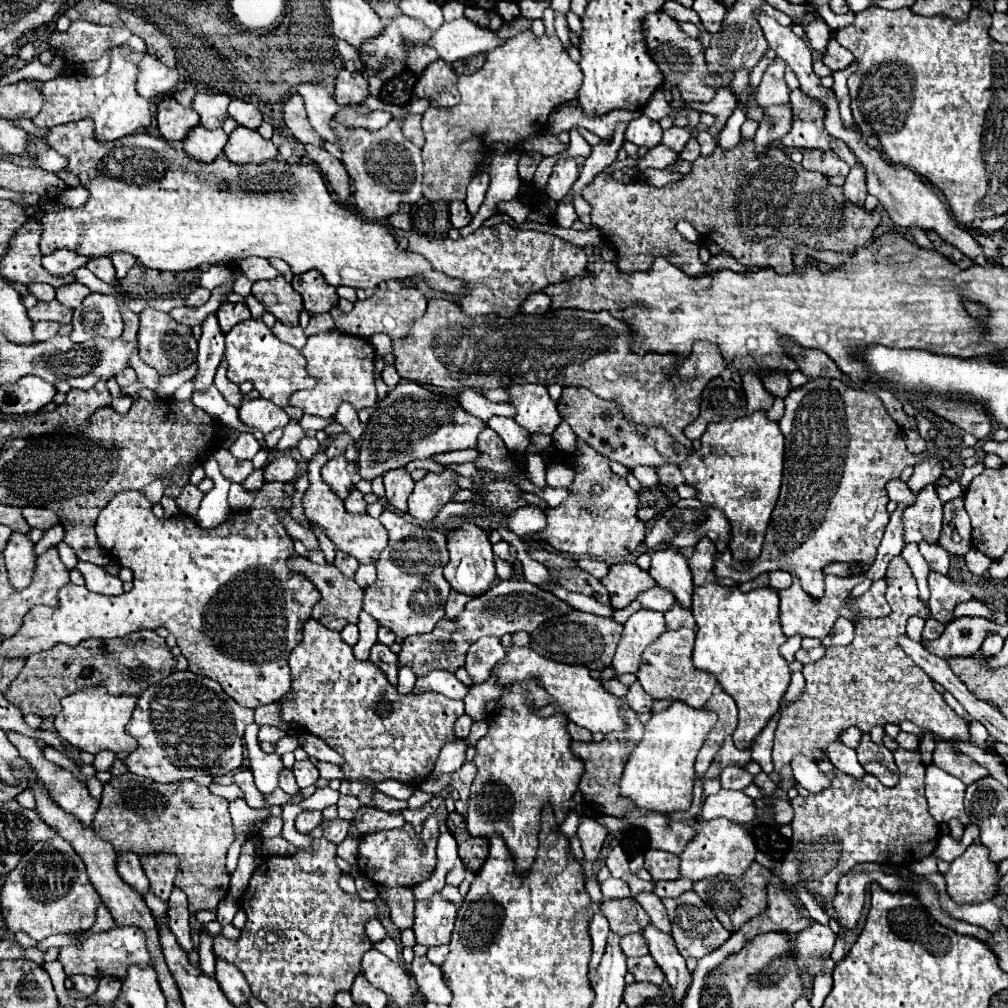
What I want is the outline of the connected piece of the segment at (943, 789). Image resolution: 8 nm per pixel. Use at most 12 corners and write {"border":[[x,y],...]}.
{"border":[[929,765],[925,797],[937,823],[969,815],[963,807],[965,785]]}

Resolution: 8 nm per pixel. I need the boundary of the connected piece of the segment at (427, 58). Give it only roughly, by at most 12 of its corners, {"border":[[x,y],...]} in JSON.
{"border":[[411,47],[407,63],[421,75],[437,59],[433,47]]}

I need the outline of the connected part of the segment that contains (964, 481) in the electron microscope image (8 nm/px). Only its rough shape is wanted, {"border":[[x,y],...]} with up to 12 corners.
{"border":[[982,462],[966,467],[960,483],[967,489],[971,481],[985,469]]}

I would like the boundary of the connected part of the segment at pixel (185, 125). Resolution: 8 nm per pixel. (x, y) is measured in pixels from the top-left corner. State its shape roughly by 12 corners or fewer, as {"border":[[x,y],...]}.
{"border":[[173,97],[157,105],[157,125],[167,141],[183,141],[199,113]]}

